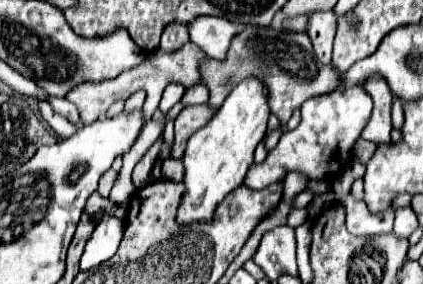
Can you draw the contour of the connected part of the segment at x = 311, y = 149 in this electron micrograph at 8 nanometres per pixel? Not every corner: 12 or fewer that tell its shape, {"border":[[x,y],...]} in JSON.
{"border":[[348,87],[302,105],[244,185],[260,191],[300,171],[324,179],[350,161],[372,99]]}

